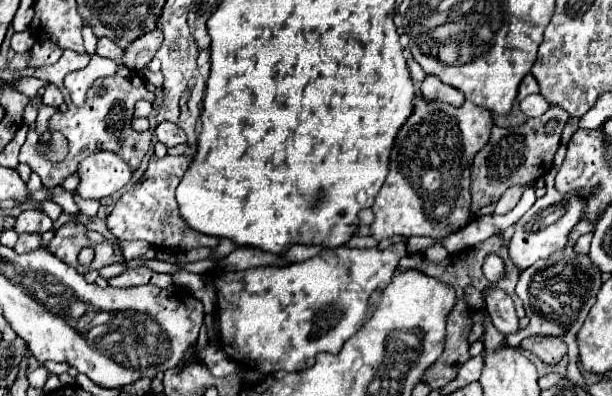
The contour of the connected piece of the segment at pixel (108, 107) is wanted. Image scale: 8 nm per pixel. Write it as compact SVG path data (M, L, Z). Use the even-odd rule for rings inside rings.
M101 38L97 42L97 54L105 56L105 58L117 60L119 62L117 74L96 81L93 84L93 90L87 90L83 106L75 106L71 102L71 98L65 96L67 112L59 112L59 114L53 114L49 118L49 130L59 130L69 140L69 154L67 154L67 158L63 162L59 162L59 164L51 164L49 160L45 160L43 156L39 156L38 151L36 151L39 134L35 130L28 131L25 144L21 146L19 162L29 164L29 168L41 178L41 182L47 188L59 186L67 176L71 176L77 170L77 164L83 158L87 158L87 156L91 156L95 152L103 152L103 150L105 152L115 152L117 156L123 156L123 160L129 164L131 170L137 170L139 164L141 164L141 160L143 160L143 156L149 150L151 134L139 134L139 132L135 132L131 128L131 120L133 120L133 104L137 100L141 100L141 98L153 102L155 94L145 88L145 80L143 78L139 78L133 70L129 70L129 68L123 66L123 62L121 62L123 50L117 44L113 44L109 38ZM99 86L107 88L105 96L97 96L97 88Z

